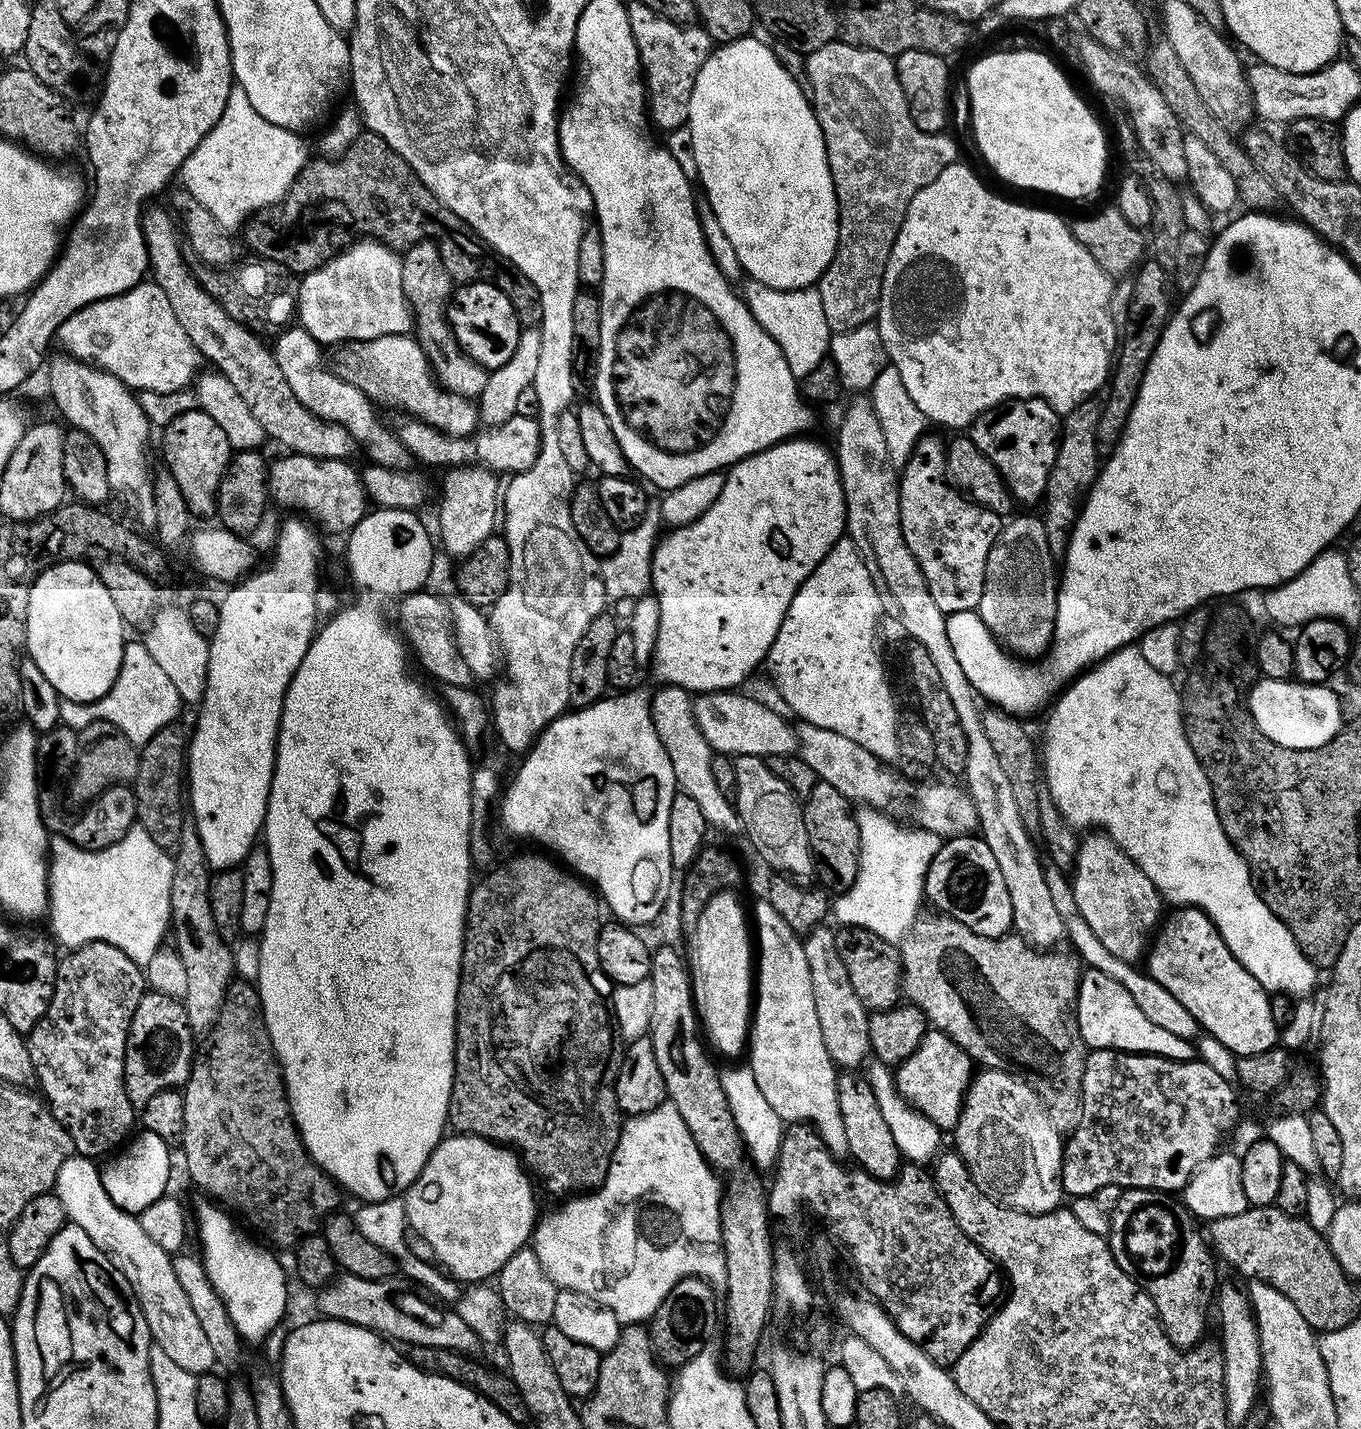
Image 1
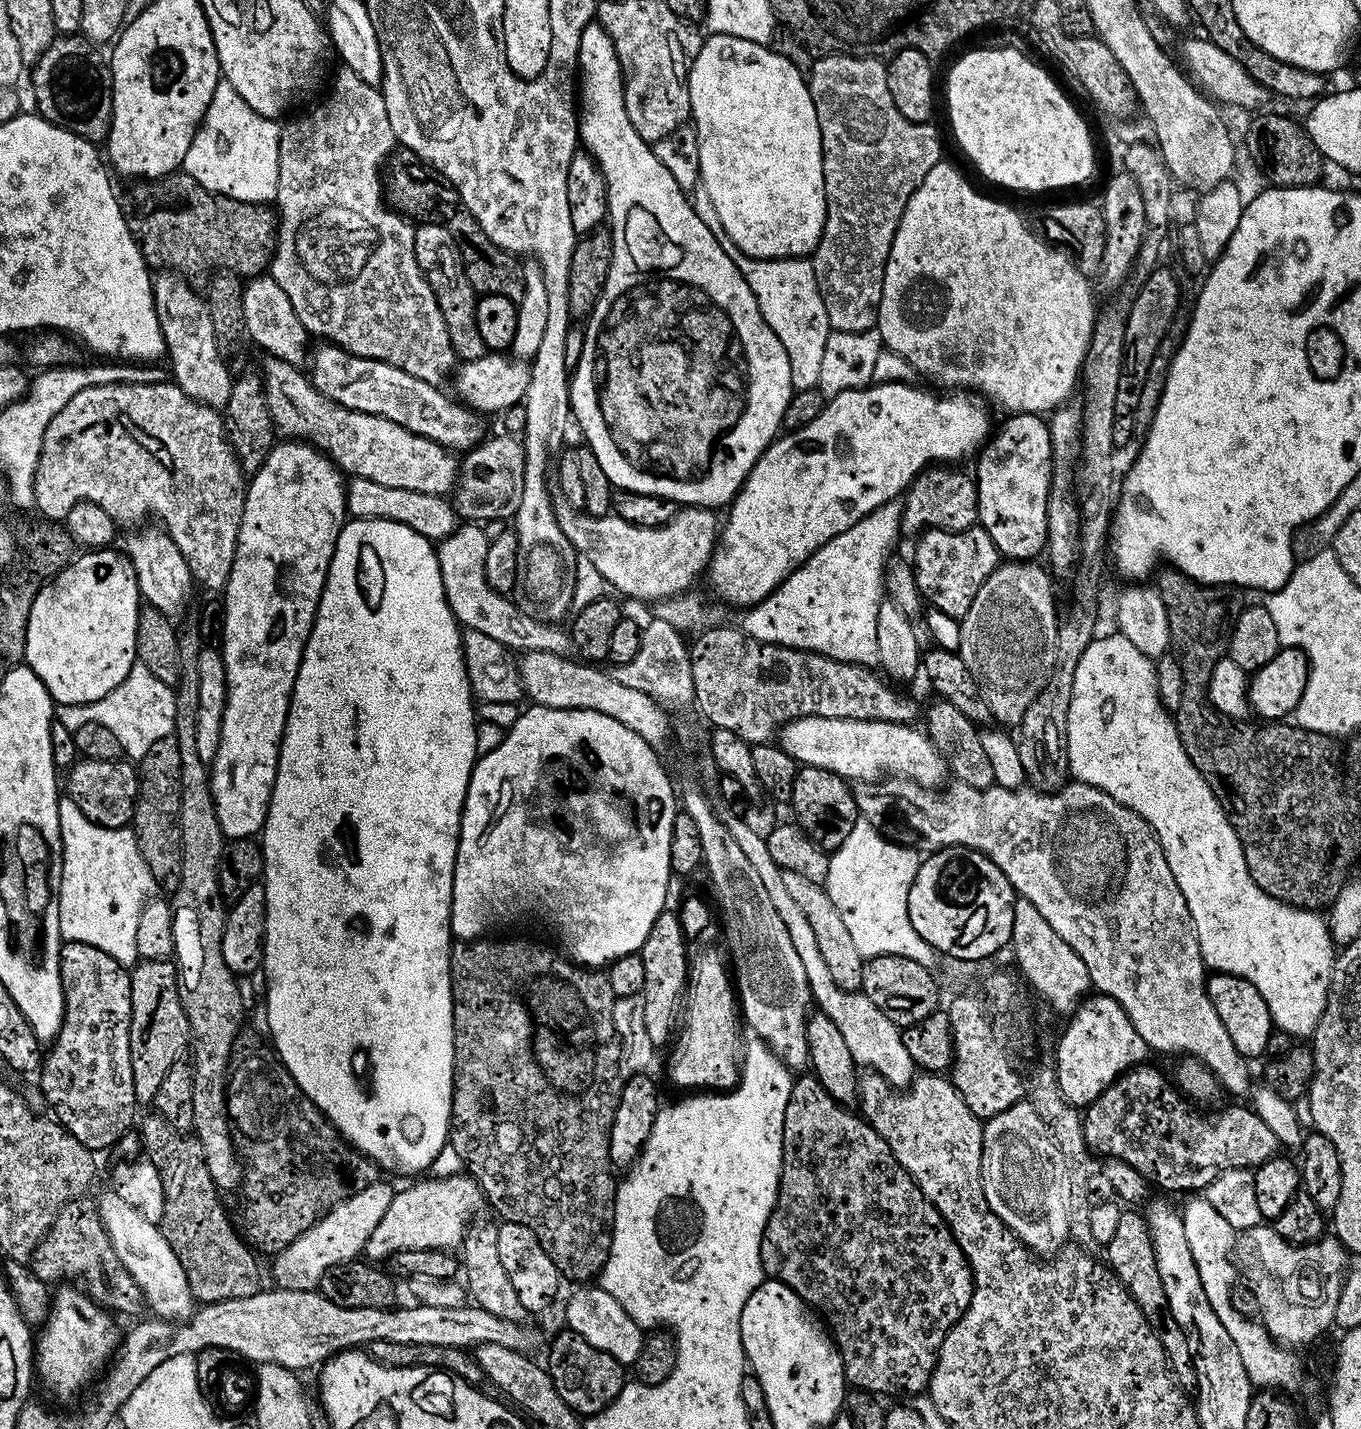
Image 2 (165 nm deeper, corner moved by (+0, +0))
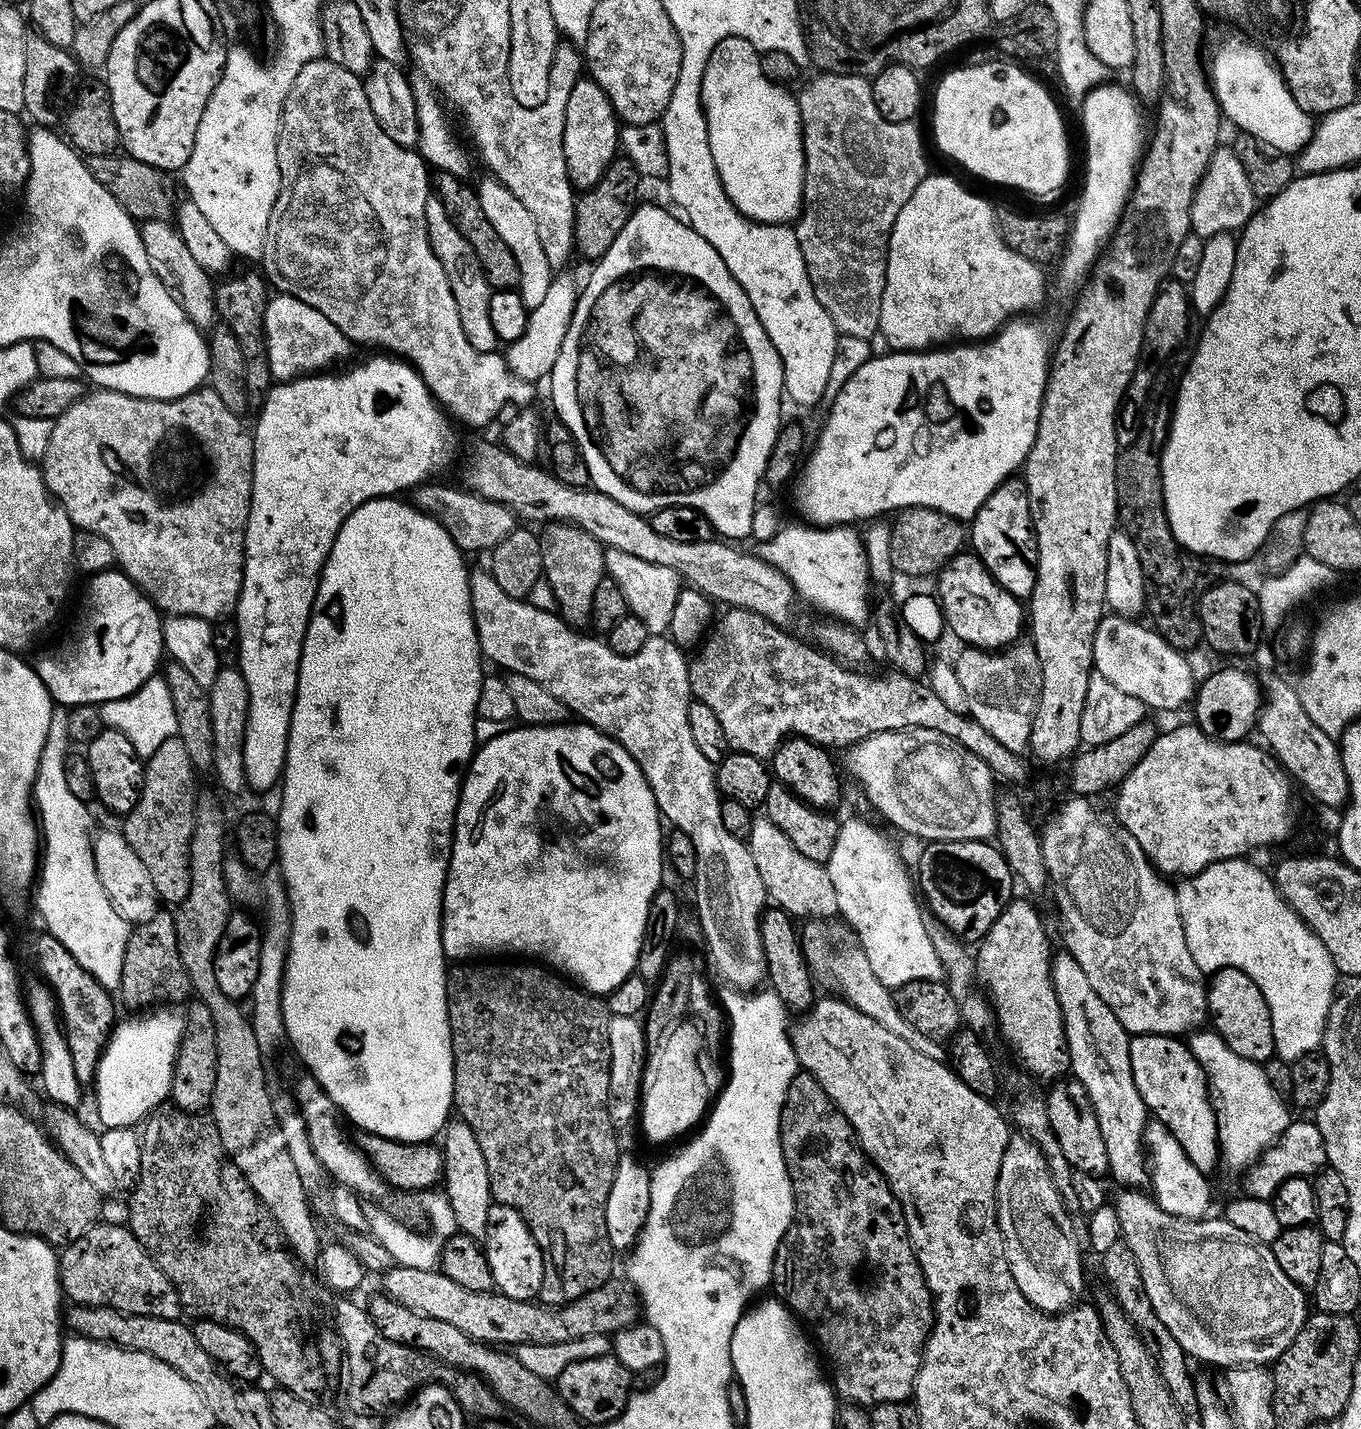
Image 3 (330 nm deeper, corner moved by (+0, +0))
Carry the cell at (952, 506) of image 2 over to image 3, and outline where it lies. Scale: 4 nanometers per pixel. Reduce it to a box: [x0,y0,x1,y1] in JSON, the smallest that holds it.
[890,508,965,577]

